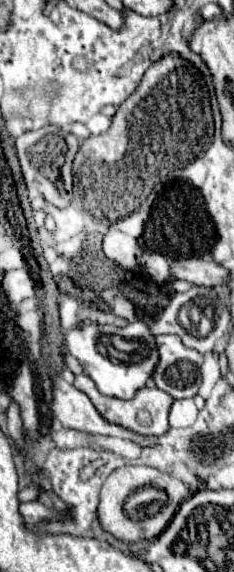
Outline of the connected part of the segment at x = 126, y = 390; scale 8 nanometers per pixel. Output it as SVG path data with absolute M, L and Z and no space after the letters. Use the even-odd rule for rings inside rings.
M135 321L123 329L117 329L117 327L109 327L109 325L91 325L91 323L85 323L81 329L73 329L67 333L65 337L65 345L69 349L69 353L83 365L83 371L95 381L97 389L107 395L107 397L117 397L117 399L133 399L133 395L141 389L141 387L147 387L153 379L153 367L157 367L157 345L155 345L155 337L153 333L149 331L149 325L143 323L143 321ZM109 335L119 335L123 339L143 339L149 347L149 355L141 361L141 363L131 363L131 365L125 365L125 363L113 363L109 361L105 355L101 355L101 345L103 345L103 339L109 339Z

